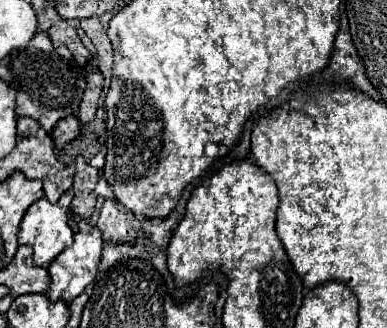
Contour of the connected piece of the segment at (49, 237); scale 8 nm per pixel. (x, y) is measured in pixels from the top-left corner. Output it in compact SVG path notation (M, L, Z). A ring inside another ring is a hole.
M69 190L55 204L51 204L47 198L41 198L27 208L27 212L25 212L25 216L19 224L17 240L19 240L19 244L27 244L27 246L33 248L35 266L41 266L41 268L49 266L49 262L73 242L73 232L67 224L67 210L69 210L71 200L73 200L73 192Z

